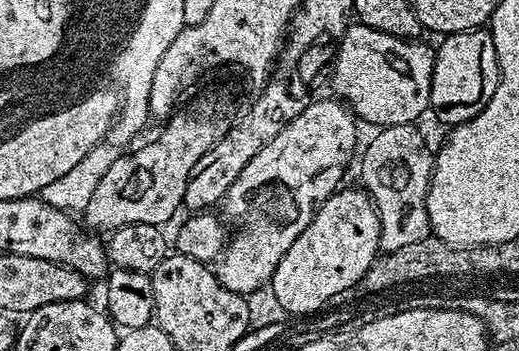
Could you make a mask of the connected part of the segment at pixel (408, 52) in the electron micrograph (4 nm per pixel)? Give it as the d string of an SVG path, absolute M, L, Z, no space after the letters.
M349 25L345 34L339 35L336 57L331 63L332 86L335 97L343 100L348 109L361 123L369 122L372 128L383 128L394 124L416 124L430 110L430 84L434 76L435 49L424 40L409 40L390 36L390 32L378 32L378 28Z

